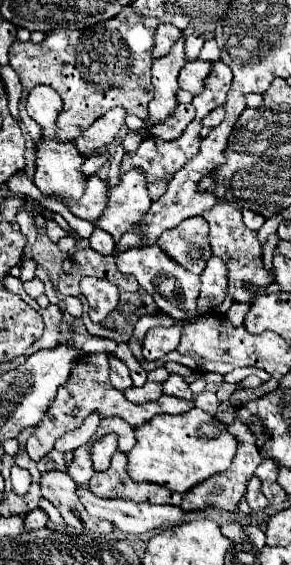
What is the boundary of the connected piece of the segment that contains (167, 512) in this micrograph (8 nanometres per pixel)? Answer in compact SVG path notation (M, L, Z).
M80 484L76 486L76 492L90 516L108 520L126 534L152 532L160 526L178 524L184 518L184 512L178 506L154 506L120 498L98 498L88 490L88 486Z

